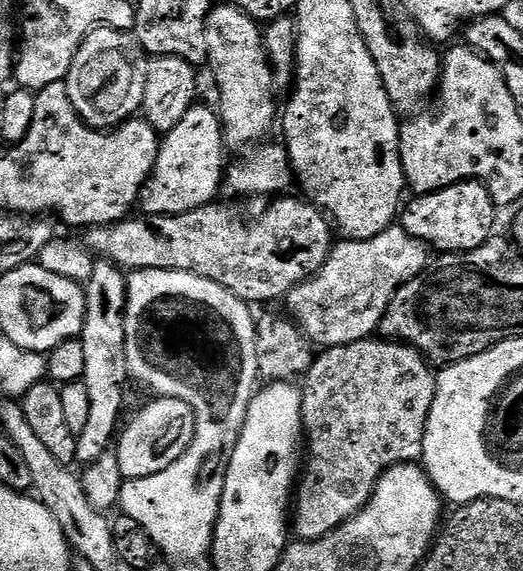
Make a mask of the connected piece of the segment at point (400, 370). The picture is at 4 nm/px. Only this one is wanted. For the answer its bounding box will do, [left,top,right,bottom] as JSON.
[294,337,437,540]

